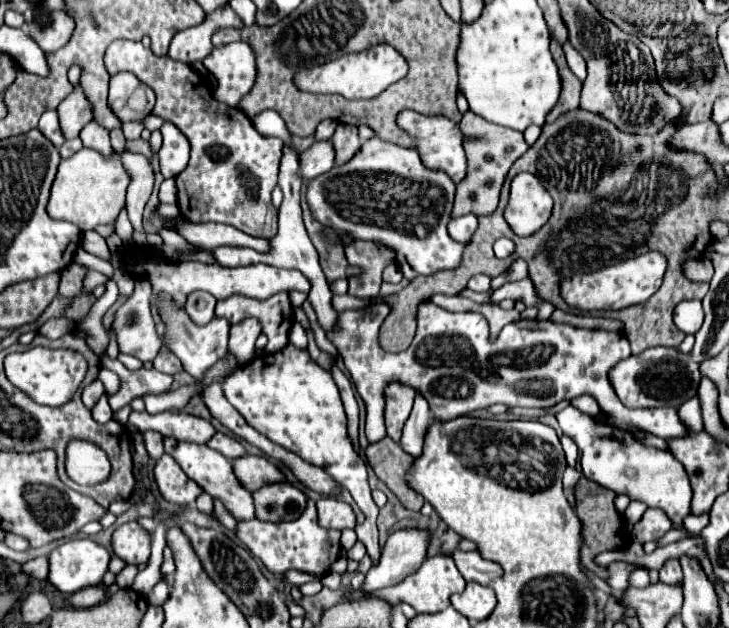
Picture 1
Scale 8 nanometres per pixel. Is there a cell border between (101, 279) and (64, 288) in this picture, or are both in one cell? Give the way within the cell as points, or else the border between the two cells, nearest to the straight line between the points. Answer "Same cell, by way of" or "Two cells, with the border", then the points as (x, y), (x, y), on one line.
Two cells, with the border (82, 294), (84, 280), (87, 276), (88, 270)

